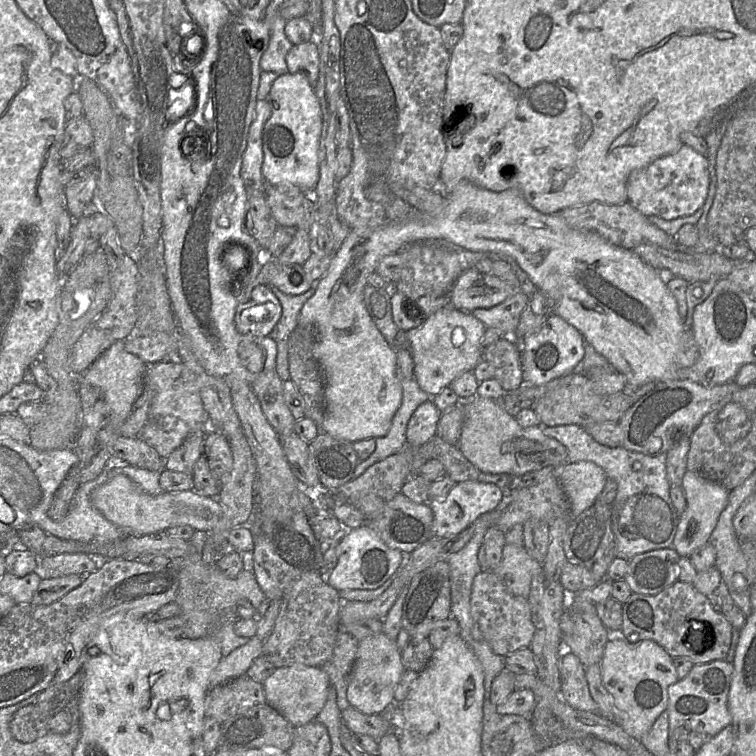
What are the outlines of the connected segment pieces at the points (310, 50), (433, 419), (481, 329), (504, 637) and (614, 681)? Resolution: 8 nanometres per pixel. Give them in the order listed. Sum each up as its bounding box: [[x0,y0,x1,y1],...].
[[286,42,319,86],[406,401,442,446],[406,305,485,396],[470,571,534,656],[601,632,678,740]]

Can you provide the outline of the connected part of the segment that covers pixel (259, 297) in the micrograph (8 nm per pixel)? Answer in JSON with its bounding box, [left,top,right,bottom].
[236,285,282,337]

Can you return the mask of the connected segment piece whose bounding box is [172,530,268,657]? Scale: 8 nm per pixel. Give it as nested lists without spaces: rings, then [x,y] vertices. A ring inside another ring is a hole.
[[[195,530],[189,540],[195,549],[195,553],[179,561],[173,561],[179,572],[179,587],[175,601],[181,608],[180,617],[185,620],[184,636],[189,639],[199,639],[214,635],[221,647],[222,657],[226,657],[233,650],[248,642],[248,638],[236,635],[234,621],[237,617],[236,605],[240,600],[249,601],[258,611],[260,606],[268,598],[259,586],[251,564],[243,569],[236,577],[227,577],[216,565],[207,567],[202,575],[196,571],[197,564],[202,563],[202,552],[204,545],[210,540],[209,533]]]

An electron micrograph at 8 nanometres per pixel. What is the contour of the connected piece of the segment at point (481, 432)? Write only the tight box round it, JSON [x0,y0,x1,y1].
[456,395,571,476]

